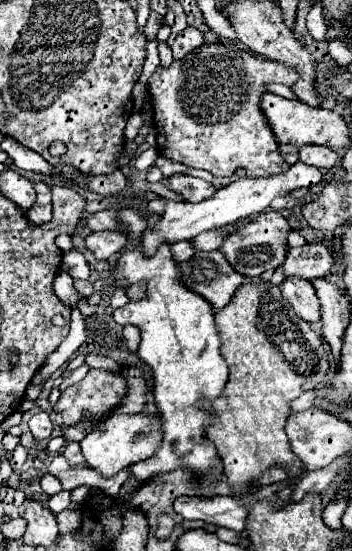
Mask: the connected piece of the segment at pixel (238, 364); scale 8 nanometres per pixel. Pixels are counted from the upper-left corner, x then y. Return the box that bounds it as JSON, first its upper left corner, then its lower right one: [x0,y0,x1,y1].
[206,280,330,488]

